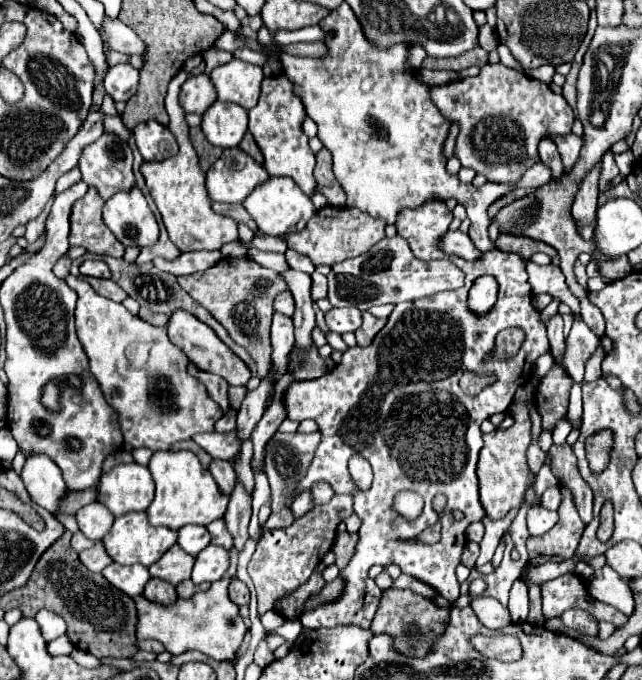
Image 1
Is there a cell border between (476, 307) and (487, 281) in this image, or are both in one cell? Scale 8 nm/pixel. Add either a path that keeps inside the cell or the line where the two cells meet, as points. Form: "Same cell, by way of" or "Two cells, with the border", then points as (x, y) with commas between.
Same cell, by way of (481, 294)

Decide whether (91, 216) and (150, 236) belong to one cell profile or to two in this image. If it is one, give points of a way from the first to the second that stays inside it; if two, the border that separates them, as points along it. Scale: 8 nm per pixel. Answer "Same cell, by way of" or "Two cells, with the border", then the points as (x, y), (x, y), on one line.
Two cells, with the border (104, 201), (102, 211), (104, 225), (107, 225), (107, 228), (115, 235), (115, 238), (126, 247)

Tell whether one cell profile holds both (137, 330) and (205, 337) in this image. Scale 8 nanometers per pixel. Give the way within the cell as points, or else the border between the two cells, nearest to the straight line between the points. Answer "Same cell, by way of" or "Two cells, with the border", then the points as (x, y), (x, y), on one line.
Two cells, with the border (166, 327), (169, 340), (171, 340), (171, 342), (175, 344), (175, 346), (178, 346), (187, 355), (187, 358), (190, 360), (190, 363)

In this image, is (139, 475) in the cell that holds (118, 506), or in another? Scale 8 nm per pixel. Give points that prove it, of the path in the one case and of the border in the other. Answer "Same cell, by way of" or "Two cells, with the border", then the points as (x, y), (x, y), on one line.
Same cell, by way of (121, 484)

